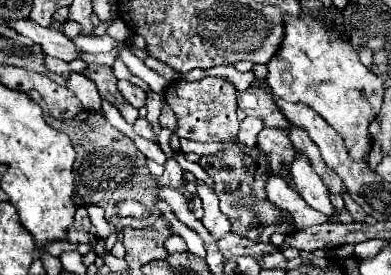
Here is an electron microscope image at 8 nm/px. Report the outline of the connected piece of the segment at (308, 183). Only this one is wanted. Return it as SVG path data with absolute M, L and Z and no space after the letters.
M295 155L293 163L291 163L291 177L293 183L297 185L301 197L317 211L325 213L329 219L333 219L335 215L335 207L329 201L329 189L325 187L323 179L315 173L315 169L311 167L311 161L305 155Z

